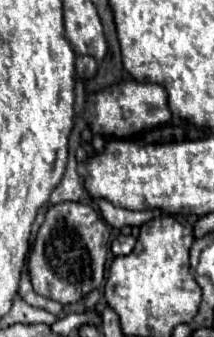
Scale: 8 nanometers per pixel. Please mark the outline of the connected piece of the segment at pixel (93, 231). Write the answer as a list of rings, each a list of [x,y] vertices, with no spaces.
[[[62,202],[50,206],[32,248],[34,292],[66,306],[86,298],[92,290],[98,290],[106,272],[108,240],[108,226],[90,204]]]

